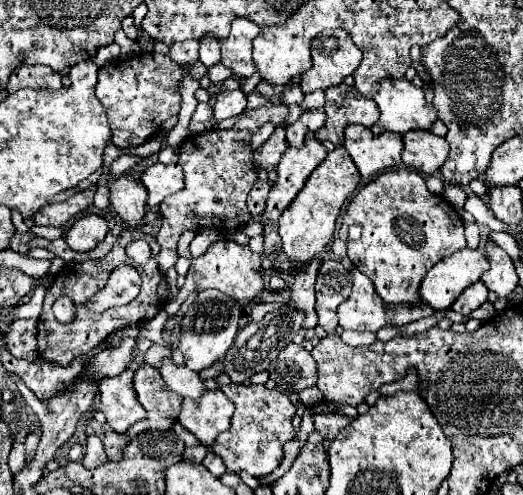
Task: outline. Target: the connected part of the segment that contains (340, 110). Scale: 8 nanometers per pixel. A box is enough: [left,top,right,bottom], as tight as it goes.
[316,82,378,146]

